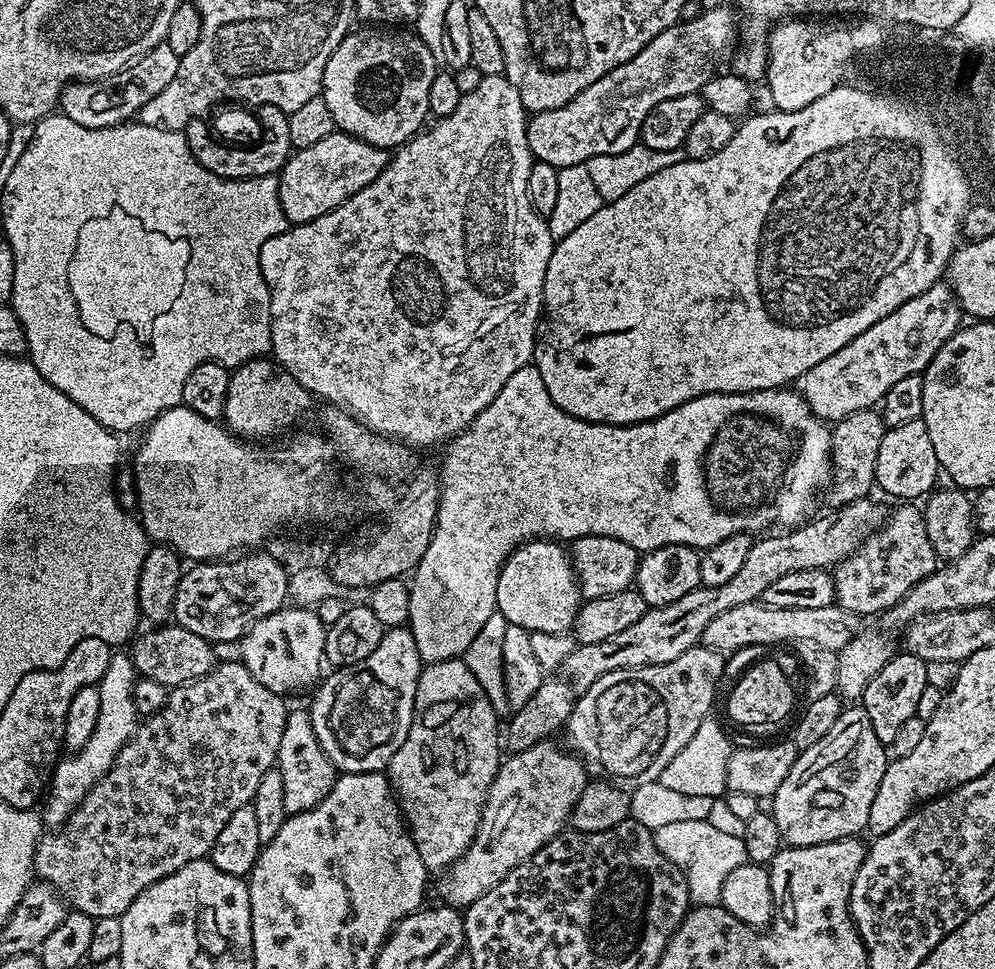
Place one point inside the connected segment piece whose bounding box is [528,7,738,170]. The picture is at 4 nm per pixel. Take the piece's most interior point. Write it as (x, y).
(604, 119)

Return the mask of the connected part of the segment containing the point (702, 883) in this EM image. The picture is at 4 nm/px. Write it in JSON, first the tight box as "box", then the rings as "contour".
{"box":[653,820,747,907],"contour":[[[687,820],[669,823],[653,831],[655,846],[682,870],[686,878],[688,899],[697,907],[717,905],[720,900],[722,884],[735,867],[747,863],[743,838],[727,835],[719,831],[708,820]]]}

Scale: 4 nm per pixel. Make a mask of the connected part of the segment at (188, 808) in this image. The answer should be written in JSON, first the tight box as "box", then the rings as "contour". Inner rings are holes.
{"box":[34,662,290,920],"contour":[[[241,662],[235,664],[217,663],[202,678],[193,680],[190,684],[180,684],[171,689],[168,698],[160,711],[150,716],[145,716],[136,725],[136,733],[122,746],[122,750],[114,758],[110,770],[99,780],[82,798],[79,806],[68,816],[67,824],[48,830],[39,837],[36,845],[36,862],[34,872],[43,883],[55,888],[64,897],[69,909],[81,912],[92,917],[93,920],[102,918],[118,918],[128,909],[130,902],[146,890],[146,886],[154,886],[162,878],[174,874],[186,862],[205,859],[211,853],[218,834],[222,834],[222,826],[230,822],[230,814],[234,810],[242,810],[242,806],[252,803],[254,794],[258,790],[258,782],[262,782],[262,774],[273,771],[278,754],[278,745],[282,743],[282,730],[286,730],[286,718],[290,711],[289,705],[284,705],[285,697],[272,690],[268,690],[258,682],[258,678],[250,674],[247,666]]]}

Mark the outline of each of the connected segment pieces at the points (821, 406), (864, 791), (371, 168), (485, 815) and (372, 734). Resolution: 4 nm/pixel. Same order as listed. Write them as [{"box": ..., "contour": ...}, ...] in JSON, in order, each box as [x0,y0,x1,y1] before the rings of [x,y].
[{"box":[794,282,962,422],"contour":[[[938,282],[922,294],[910,298],[894,314],[874,322],[870,330],[858,334],[854,342],[846,342],[842,350],[830,358],[810,366],[806,374],[794,381],[795,391],[810,406],[814,415],[825,422],[835,422],[858,410],[876,408],[884,395],[907,376],[919,376],[938,354],[942,342],[961,327],[962,309],[947,283]]]},{"box":[772,707,889,848],"contour":[[[845,707],[838,722],[830,726],[830,734],[826,734],[822,742],[814,742],[814,746],[803,749],[797,755],[794,766],[790,766],[790,774],[786,774],[782,786],[778,786],[772,796],[772,817],[778,822],[778,830],[782,830],[785,845],[801,848],[856,836],[860,831],[863,833],[868,826],[874,794],[878,794],[878,782],[882,782],[882,774],[888,769],[889,763],[886,746],[878,734],[874,734],[874,726],[870,726],[870,718],[866,718],[863,707]]]},{"box":[278,130,389,225],"contour":[[[339,130],[315,146],[295,149],[278,173],[280,201],[289,225],[309,224],[314,218],[322,218],[322,214],[330,214],[330,210],[342,206],[358,190],[370,186],[389,159],[385,149]]]},{"box":[434,740,590,910],"contour":[[[543,740],[530,746],[530,750],[511,753],[501,763],[488,791],[488,797],[478,822],[478,830],[474,834],[470,846],[437,879],[441,879],[437,884],[435,881],[434,892],[436,888],[437,894],[444,899],[441,901],[445,905],[457,910],[467,908],[478,898],[482,898],[482,894],[486,894],[491,888],[498,886],[498,882],[502,882],[502,878],[506,878],[506,874],[510,874],[510,870],[514,870],[514,866],[529,860],[539,848],[546,846],[555,836],[559,836],[565,831],[572,808],[578,802],[584,787],[590,783],[590,777],[579,756],[561,748],[552,740]]]},{"box":[310,626,421,773],"contour":[[[405,626],[387,629],[382,642],[378,642],[370,658],[349,668],[333,671],[331,673],[333,676],[323,677],[322,683],[315,689],[316,697],[313,698],[312,704],[310,703],[312,725],[314,734],[318,734],[318,742],[322,742],[322,750],[326,750],[330,762],[341,773],[384,772],[387,769],[398,746],[406,742],[406,734],[412,725],[414,694],[421,667],[418,642],[411,627]]]}]

